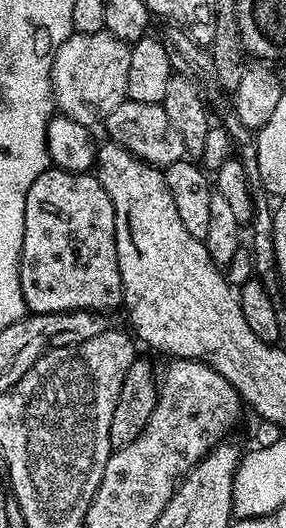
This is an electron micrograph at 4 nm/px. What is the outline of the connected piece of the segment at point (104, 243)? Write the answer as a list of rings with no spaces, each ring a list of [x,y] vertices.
[[[50,167],[34,183],[30,183],[30,191],[26,191],[26,211],[24,212],[24,238],[20,252],[20,286],[28,313],[65,313],[85,309],[91,313],[107,314],[108,309],[120,309],[124,300],[122,275],[118,271],[118,247],[116,246],[116,224],[114,223],[114,203],[110,203],[110,195],[98,183],[91,173],[71,173],[65,169]]]

